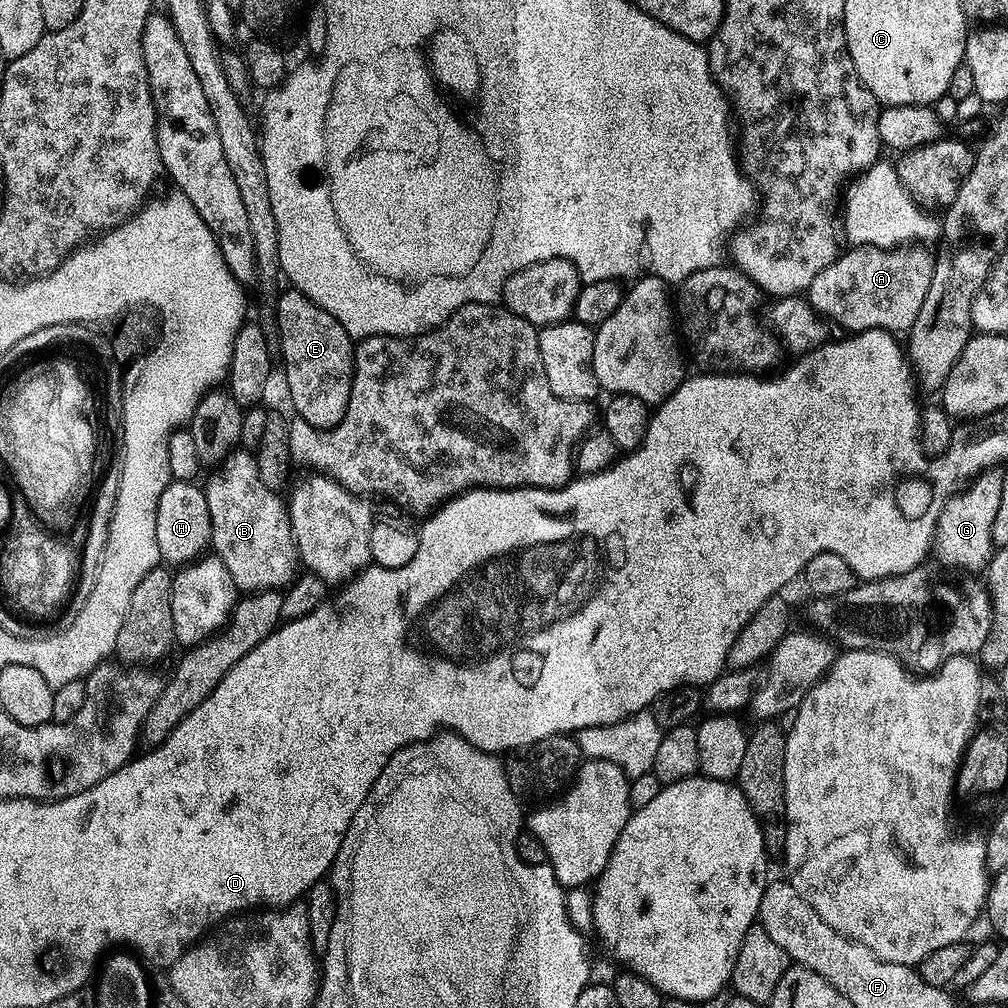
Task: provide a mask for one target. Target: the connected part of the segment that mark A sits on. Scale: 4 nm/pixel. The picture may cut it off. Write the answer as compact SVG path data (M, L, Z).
M922 244L899 246L853 245L843 251L822 273L818 274L808 288L806 298L812 308L822 316L842 324L848 332L863 332L866 329L886 329L893 334L902 334L913 326L922 303L926 300L933 278L935 255Z

